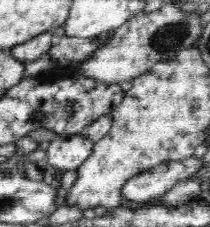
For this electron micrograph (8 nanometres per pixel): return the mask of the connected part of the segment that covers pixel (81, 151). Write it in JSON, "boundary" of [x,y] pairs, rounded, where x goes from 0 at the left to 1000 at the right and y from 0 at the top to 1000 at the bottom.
{"boundary":[[[386,595],[267,604],[238,626],[219,709],[281,749],[367,749],[438,674],[443,621]]]}

